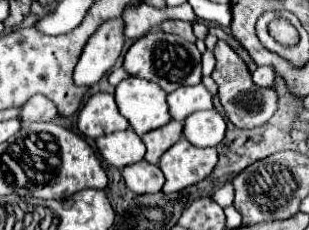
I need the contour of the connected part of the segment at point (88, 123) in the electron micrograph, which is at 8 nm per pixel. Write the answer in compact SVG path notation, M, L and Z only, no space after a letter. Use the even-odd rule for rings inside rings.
M97 93L91 95L83 109L79 111L77 127L83 135L99 139L101 135L129 129L129 121L119 113L115 97L111 93Z

